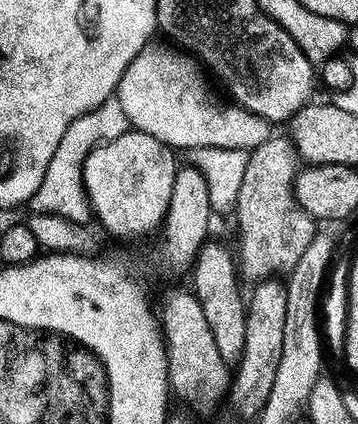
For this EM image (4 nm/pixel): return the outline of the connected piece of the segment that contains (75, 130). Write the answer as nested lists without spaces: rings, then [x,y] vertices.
[[[118,99],[104,101],[94,111],[74,119],[74,123],[66,127],[66,135],[62,135],[62,143],[58,143],[58,151],[54,151],[54,159],[50,159],[46,175],[42,175],[42,187],[34,191],[30,202],[31,212],[58,215],[67,221],[87,222],[90,217],[90,206],[84,190],[86,159],[98,146],[106,141],[118,139],[118,135],[129,132],[129,129],[128,120],[122,111],[122,103]]]

